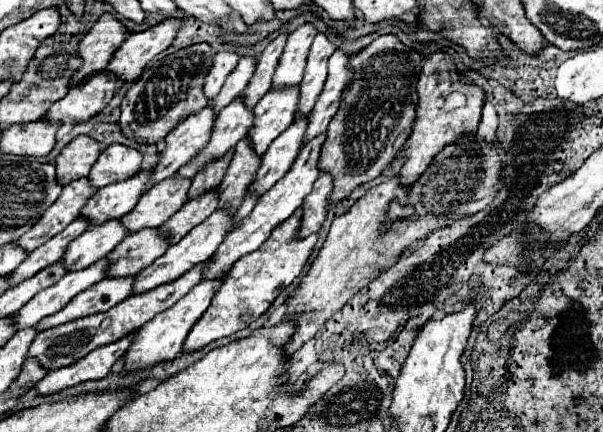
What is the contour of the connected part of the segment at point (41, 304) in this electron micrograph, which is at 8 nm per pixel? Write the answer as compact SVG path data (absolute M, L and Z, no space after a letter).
M108 258L98 260L94 266L88 266L88 268L76 270L76 272L66 272L54 286L38 292L38 296L34 296L18 312L18 320L16 320L18 330L28 328L28 326L36 326L42 318L56 314L76 294L88 290L90 286L94 286L96 282L100 282L106 276L108 276Z

